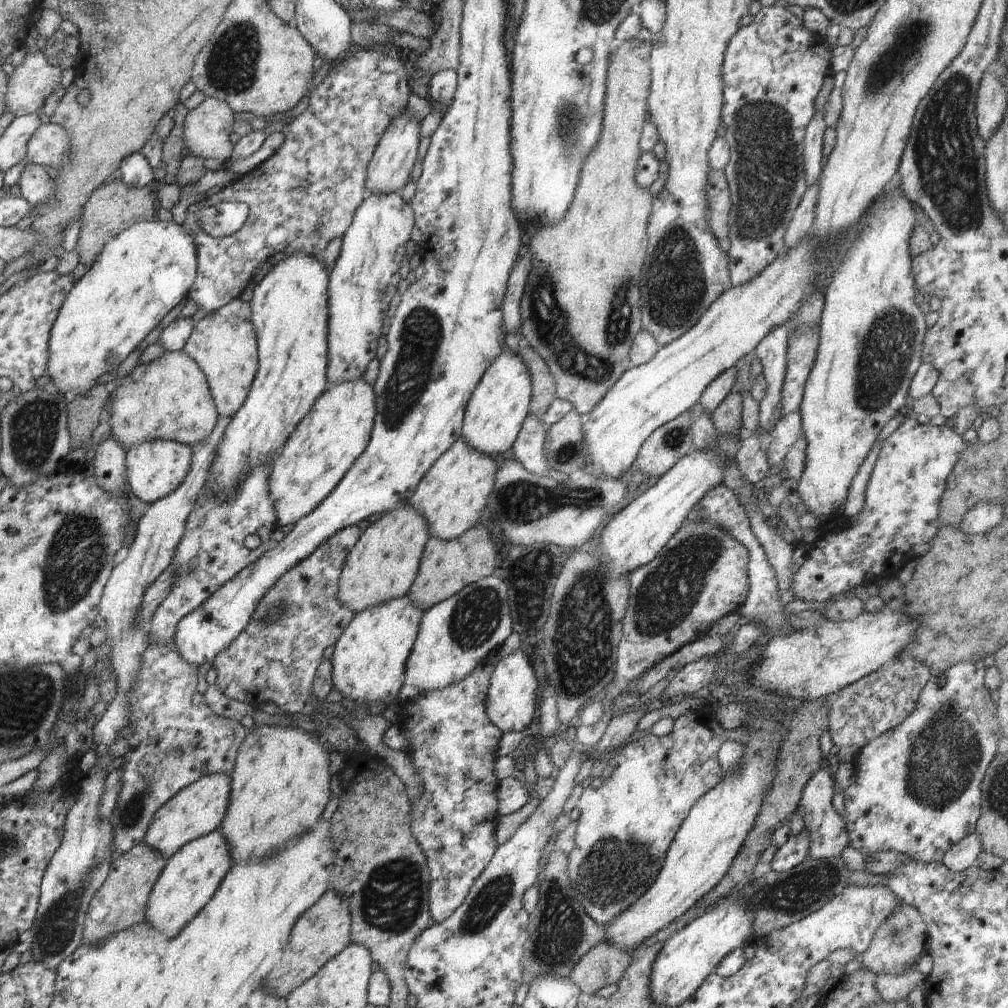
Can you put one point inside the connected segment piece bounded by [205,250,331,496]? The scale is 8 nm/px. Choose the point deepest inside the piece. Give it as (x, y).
(289, 306)

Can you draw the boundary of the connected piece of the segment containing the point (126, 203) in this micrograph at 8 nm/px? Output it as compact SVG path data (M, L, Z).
M114 180L96 188L84 204L82 220L80 221L80 236L75 250L80 256L80 264L91 266L98 260L104 244L108 244L116 234L124 232L128 226L136 224L138 220L157 220L157 200L160 183L153 181L144 188L130 188L122 180Z

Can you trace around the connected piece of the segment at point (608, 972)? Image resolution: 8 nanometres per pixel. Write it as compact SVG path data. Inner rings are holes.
M604 940L582 956L569 978L581 993L594 995L605 986L618 983L630 960L630 952Z

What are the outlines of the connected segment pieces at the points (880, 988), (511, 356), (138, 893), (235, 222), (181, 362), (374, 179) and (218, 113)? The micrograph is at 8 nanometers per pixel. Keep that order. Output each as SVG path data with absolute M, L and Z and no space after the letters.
M917 970L897 976L874 973L876 992L878 992L878 996L883 998L885 1002L907 1000L908 994L916 987L922 985L927 985L926 976Z
M504 345L498 358L486 368L480 384L468 400L463 420L461 436L470 448L496 457L513 448L516 438L522 431L524 420L530 415L532 400L532 378L516 350L508 350Z
M143 842L123 853L110 866L110 874L88 906L83 928L83 944L100 944L110 934L141 924L146 918L146 904L154 884L158 881L166 860Z
M225 200L214 206L206 206L198 212L198 222L212 237L226 237L235 234L246 223L248 206L240 200Z
M166 351L150 364L137 365L126 378L120 380L118 387L110 388L110 402L108 402L110 430L112 436L122 444L124 451L134 444L142 444L146 440L156 438L177 441L191 448L213 433L219 418L204 372L183 351Z
M404 108L402 112L403 114L390 122L390 126L384 132L373 158L370 160L366 174L367 194L370 192L372 194L386 194L386 192L396 192L396 190L401 191L411 178L421 141L420 126L418 120L408 113L409 108Z
M205 98L194 110L186 115L183 124L184 146L190 149L190 154L204 160L206 158L226 161L233 154L230 132L234 131L234 120L239 123L240 118L232 112L226 102L217 99Z

